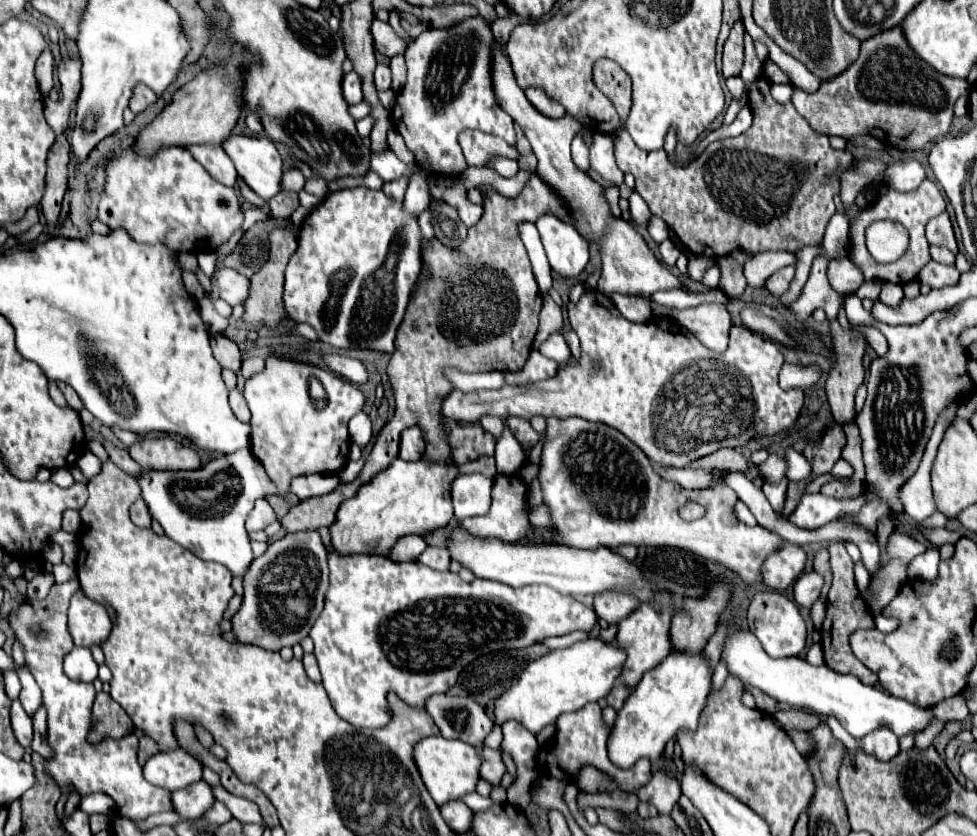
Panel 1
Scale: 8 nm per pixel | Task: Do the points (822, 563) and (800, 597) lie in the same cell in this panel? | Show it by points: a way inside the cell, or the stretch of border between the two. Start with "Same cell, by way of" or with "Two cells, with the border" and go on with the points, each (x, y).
Two cells, with the border (814, 570), (820, 573), (820, 575), (824, 576), (824, 586), (821, 590), (821, 598)

